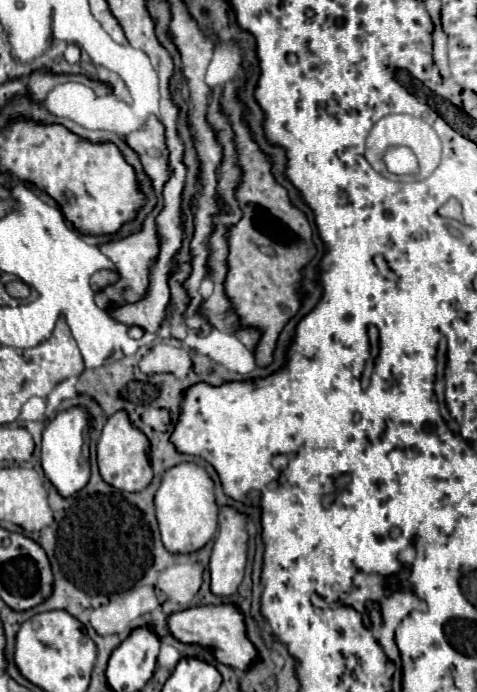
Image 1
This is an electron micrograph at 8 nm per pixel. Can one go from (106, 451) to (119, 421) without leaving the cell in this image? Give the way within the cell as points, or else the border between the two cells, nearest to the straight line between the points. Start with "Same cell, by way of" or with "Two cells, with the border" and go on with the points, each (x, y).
Same cell, by way of (110, 434)

